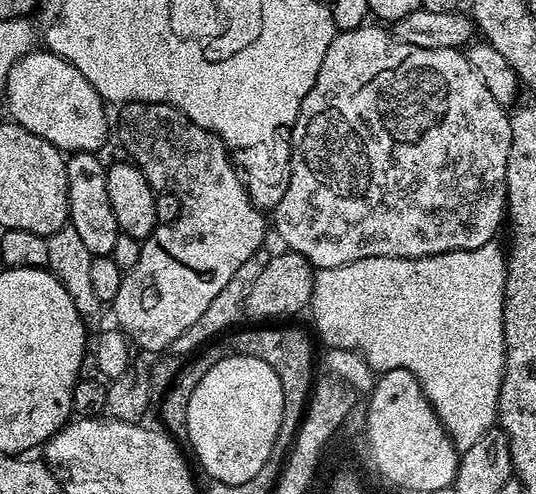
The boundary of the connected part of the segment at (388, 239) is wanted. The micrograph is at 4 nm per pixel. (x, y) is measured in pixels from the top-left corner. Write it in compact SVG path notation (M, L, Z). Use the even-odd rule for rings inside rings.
M364 26L357 30L339 32L325 50L325 62L321 62L321 70L317 70L317 82L313 82L313 90L305 94L301 102L301 110L290 129L291 145L291 177L289 190L285 190L285 198L273 209L273 232L284 240L286 247L292 252L301 254L310 262L312 269L345 266L349 262L357 262L361 258L377 258L378 256L400 256L401 258L421 258L436 256L453 250L473 250L477 246L485 246L496 239L499 227L505 224L507 211L507 179L505 170L509 162L509 146L511 145L511 118L508 109L489 94L485 82L469 66L466 55L457 48L441 50L425 50L421 46L411 46L396 40L386 27Z

